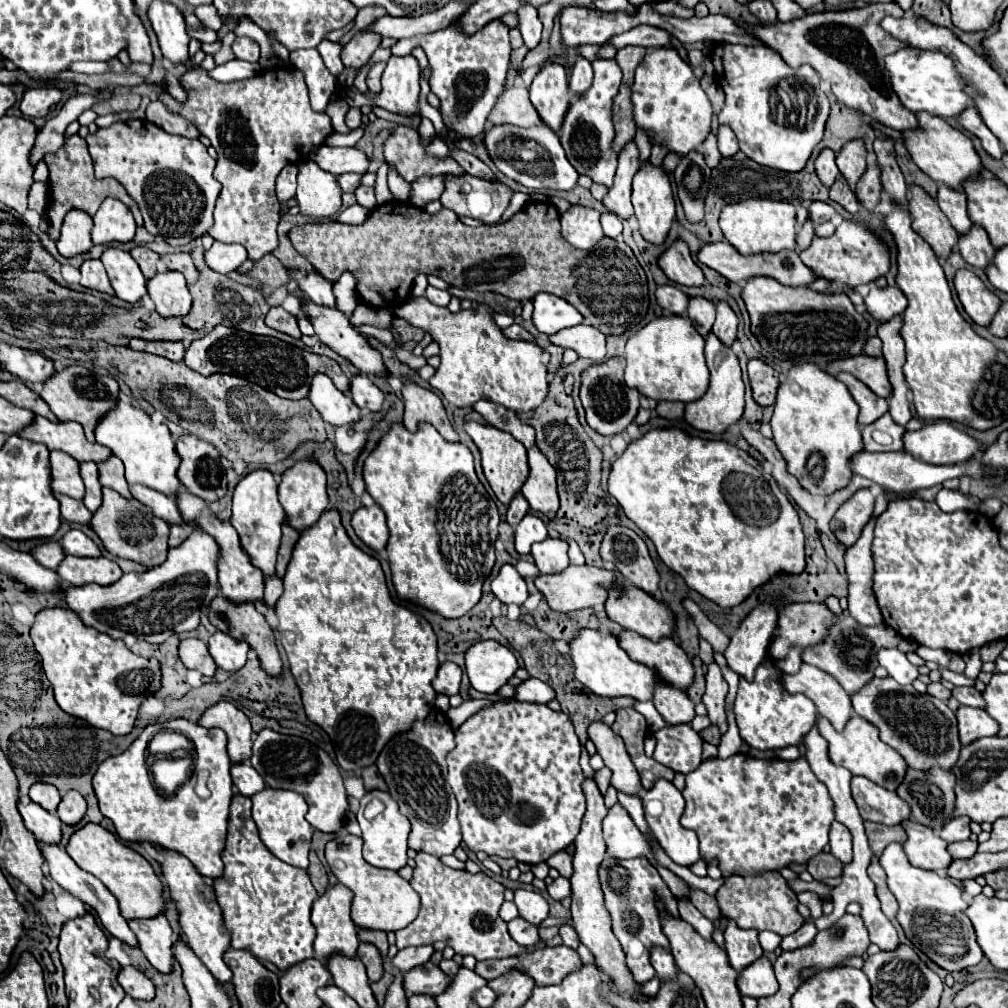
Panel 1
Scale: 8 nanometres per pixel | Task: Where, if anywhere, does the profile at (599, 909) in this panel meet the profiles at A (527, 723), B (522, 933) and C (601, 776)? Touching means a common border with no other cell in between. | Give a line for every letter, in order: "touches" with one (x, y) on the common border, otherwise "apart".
A: touches (584, 809)
B: apart
C: touches (598, 787)

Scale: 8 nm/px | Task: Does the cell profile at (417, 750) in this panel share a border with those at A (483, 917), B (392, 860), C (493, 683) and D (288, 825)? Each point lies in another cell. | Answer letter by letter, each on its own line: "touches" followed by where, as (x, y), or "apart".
A: touches (429, 854)
B: touches (403, 815)
C: apart
D: apart

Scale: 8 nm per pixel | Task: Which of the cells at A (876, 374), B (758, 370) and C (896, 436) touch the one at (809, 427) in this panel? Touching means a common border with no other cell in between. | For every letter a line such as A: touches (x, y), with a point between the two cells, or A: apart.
A: touches (828, 373)
B: touches (777, 392)
C: touches (862, 438)

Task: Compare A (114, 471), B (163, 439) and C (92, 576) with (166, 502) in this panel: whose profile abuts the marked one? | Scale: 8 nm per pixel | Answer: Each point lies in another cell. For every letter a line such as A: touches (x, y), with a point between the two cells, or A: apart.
A: touches (129, 490)
B: touches (152, 488)
C: apart

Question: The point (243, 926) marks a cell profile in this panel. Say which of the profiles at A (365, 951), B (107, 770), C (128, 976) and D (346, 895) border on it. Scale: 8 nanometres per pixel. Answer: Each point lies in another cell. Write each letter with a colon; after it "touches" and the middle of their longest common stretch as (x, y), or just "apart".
A: apart
B: touches (225, 840)
C: apart
D: touches (313, 925)

